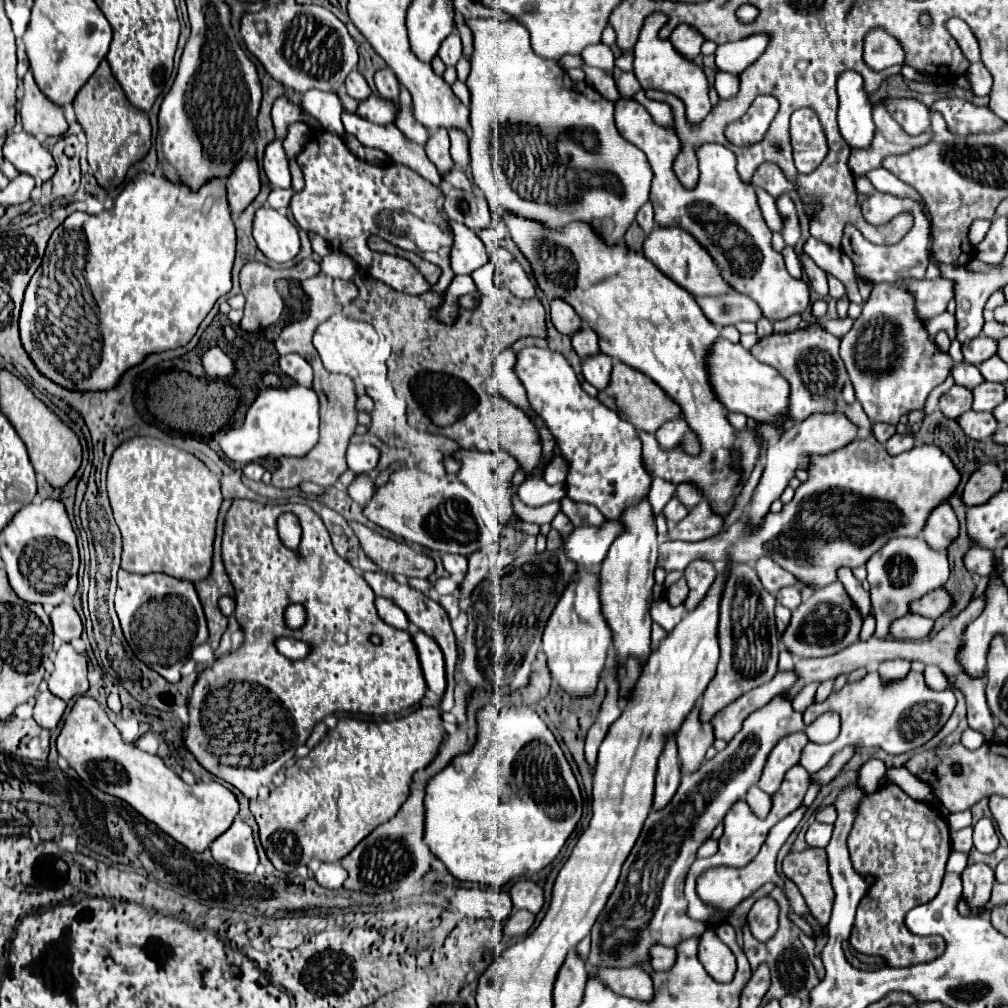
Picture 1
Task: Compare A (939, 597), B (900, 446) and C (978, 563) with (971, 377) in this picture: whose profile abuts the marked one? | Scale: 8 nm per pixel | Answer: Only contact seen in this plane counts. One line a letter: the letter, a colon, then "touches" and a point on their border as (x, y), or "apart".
A: apart
B: apart
C: apart

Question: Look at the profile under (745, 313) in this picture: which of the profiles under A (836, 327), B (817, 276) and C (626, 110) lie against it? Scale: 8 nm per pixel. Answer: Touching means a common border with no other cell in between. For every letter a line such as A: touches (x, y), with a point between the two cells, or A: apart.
A: apart
B: apart
C: touches (750, 299)

